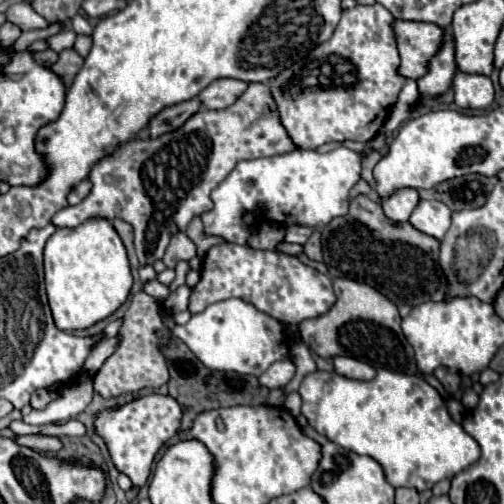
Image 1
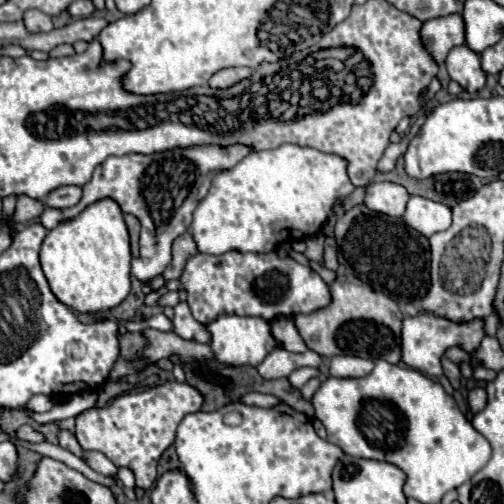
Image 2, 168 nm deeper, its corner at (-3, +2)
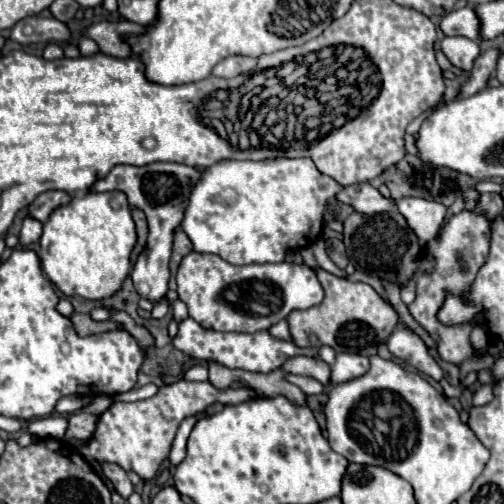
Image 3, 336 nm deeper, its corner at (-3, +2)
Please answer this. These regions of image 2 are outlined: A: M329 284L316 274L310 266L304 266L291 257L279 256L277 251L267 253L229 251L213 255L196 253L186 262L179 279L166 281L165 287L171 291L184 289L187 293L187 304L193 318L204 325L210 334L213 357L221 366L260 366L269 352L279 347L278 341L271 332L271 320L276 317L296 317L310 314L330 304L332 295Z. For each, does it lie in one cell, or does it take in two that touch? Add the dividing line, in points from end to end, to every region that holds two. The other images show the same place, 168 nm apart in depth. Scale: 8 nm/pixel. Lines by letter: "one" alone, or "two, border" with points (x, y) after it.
A: two, border (270, 321), (256, 315), (231, 313), (219, 314), (204, 325)

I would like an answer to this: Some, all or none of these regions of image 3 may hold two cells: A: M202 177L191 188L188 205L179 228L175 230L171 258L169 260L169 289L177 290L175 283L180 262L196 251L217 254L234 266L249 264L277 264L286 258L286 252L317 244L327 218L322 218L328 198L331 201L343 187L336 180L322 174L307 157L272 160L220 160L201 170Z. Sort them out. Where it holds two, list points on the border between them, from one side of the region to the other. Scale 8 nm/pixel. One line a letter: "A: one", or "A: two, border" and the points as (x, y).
A: two, border (179, 226), (191, 242), (193, 250)

